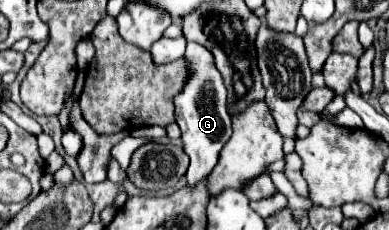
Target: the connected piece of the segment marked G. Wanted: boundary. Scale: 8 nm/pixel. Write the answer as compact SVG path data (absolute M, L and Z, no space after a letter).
M188 42L184 60L190 66L190 78L186 80L186 86L180 90L180 94L174 96L174 106L176 106L176 124L182 130L184 152L190 156L186 180L188 186L194 186L202 178L206 178L210 170L214 170L220 150L230 140L232 118L226 104L226 86L222 82L222 74L218 72L210 50L206 50L198 42Z

